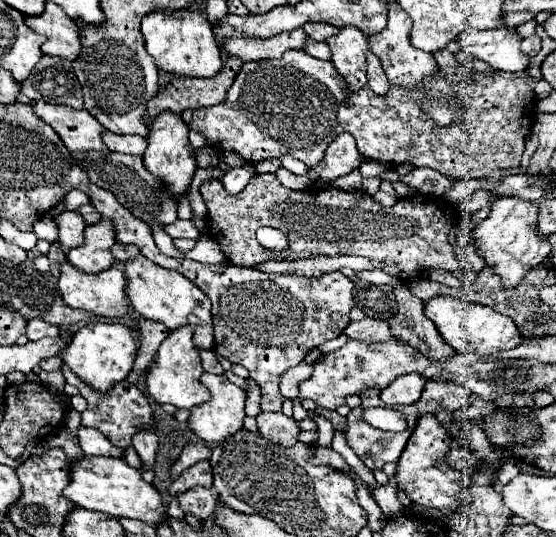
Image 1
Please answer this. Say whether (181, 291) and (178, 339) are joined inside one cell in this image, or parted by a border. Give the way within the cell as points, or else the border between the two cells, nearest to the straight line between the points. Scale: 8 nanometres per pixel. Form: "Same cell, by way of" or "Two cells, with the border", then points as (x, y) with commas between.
Two cells, with the border (170, 331), (173, 331), (177, 328), (182, 328), (183, 326), (192, 323)

